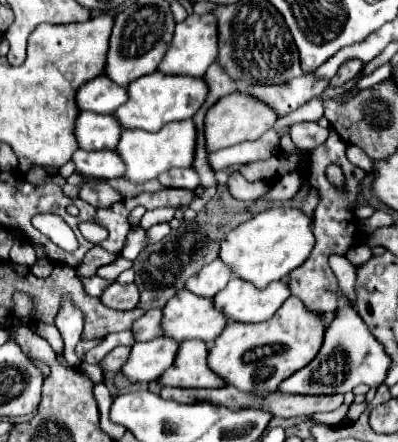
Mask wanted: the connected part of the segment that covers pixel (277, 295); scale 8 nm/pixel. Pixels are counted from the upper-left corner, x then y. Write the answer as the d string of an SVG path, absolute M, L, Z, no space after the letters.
M231 278L229 284L213 298L213 302L215 308L227 316L227 320L263 322L269 320L287 298L289 290L285 282L273 282L265 290L257 290L249 286L249 282Z

